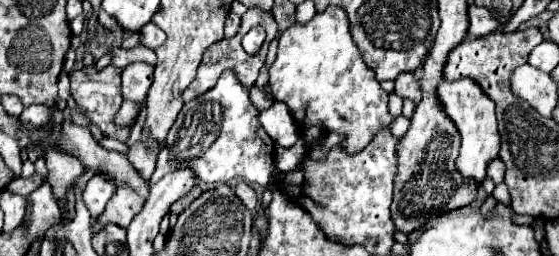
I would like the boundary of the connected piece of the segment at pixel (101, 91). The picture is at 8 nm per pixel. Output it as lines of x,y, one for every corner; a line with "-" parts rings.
83,66
81,70
73,72
71,76
71,96
77,102
77,108
85,114
89,124
95,124
105,138
113,138
119,142
127,142
131,134
131,126
117,126
115,116
123,104
123,94
121,94
121,70
115,66
105,66
103,70
97,70
95,66

